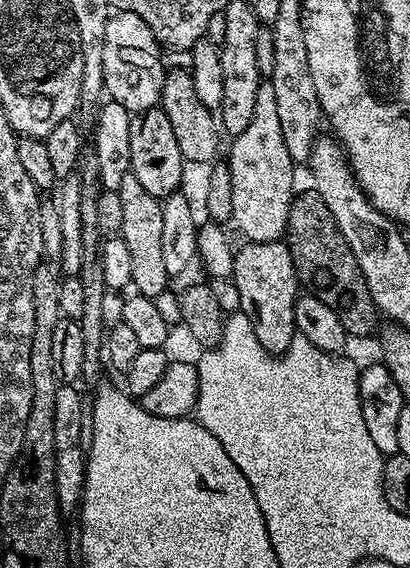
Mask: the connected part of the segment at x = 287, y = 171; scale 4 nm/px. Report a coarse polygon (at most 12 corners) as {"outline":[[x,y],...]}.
{"outline":[[260,83],[253,122],[225,163],[244,241],[283,240],[295,188],[277,118]]}

